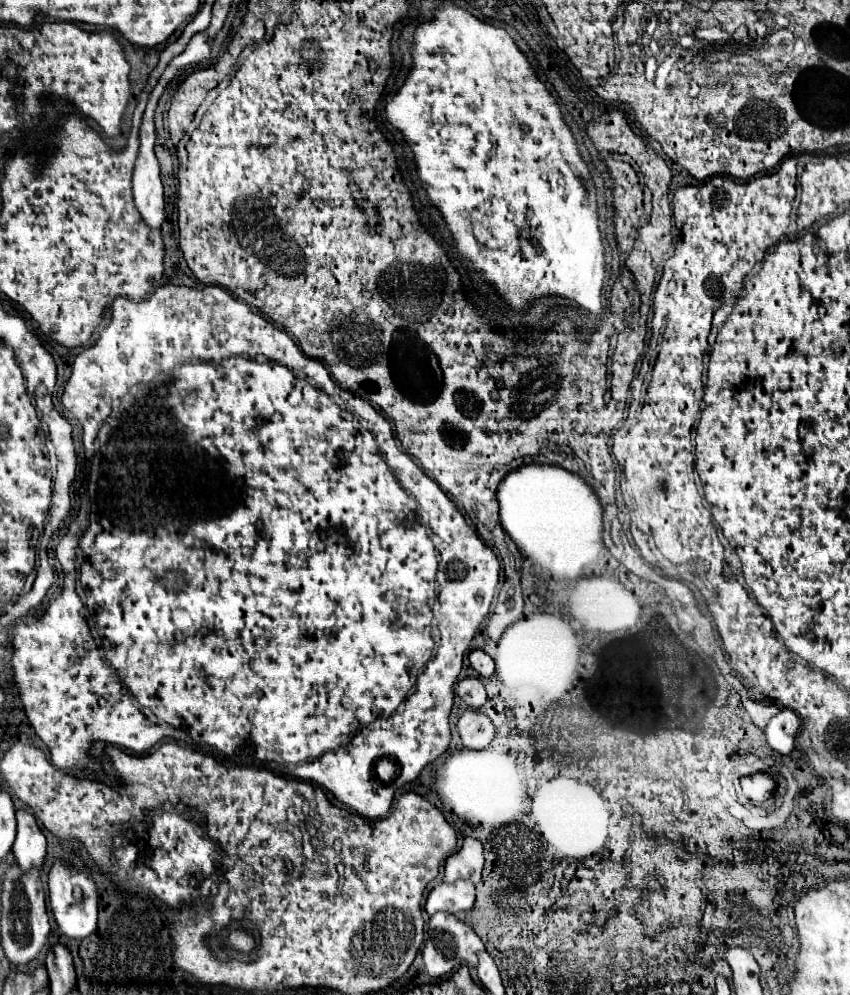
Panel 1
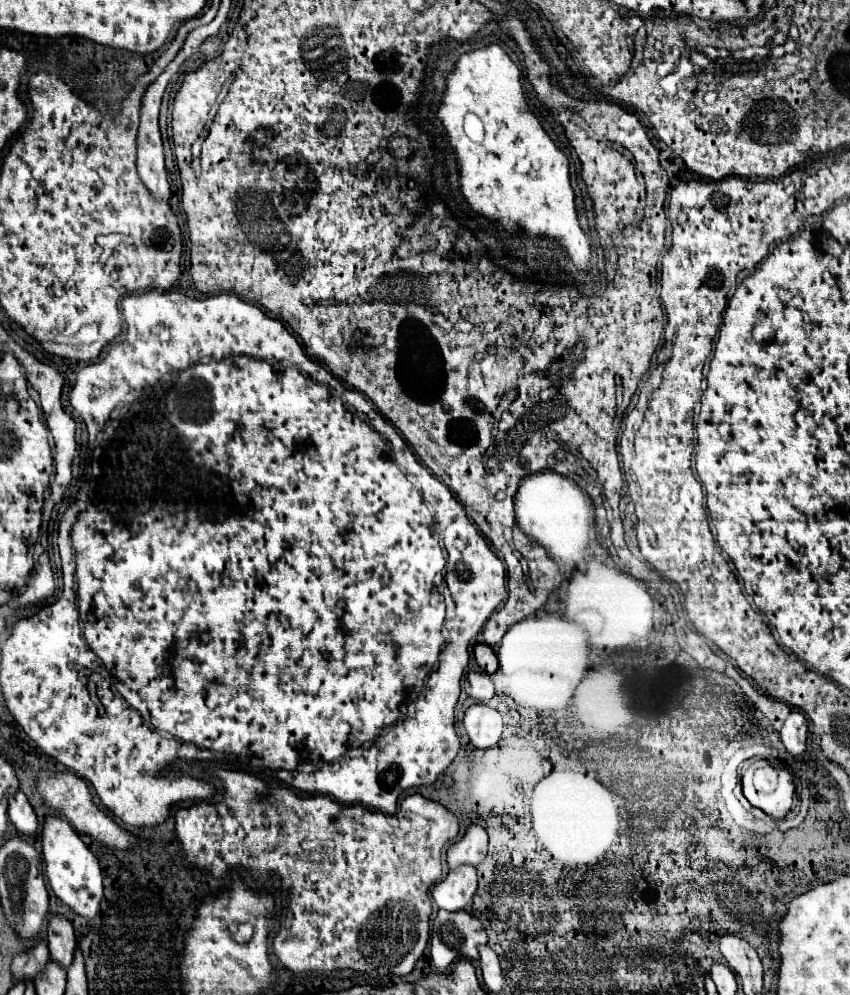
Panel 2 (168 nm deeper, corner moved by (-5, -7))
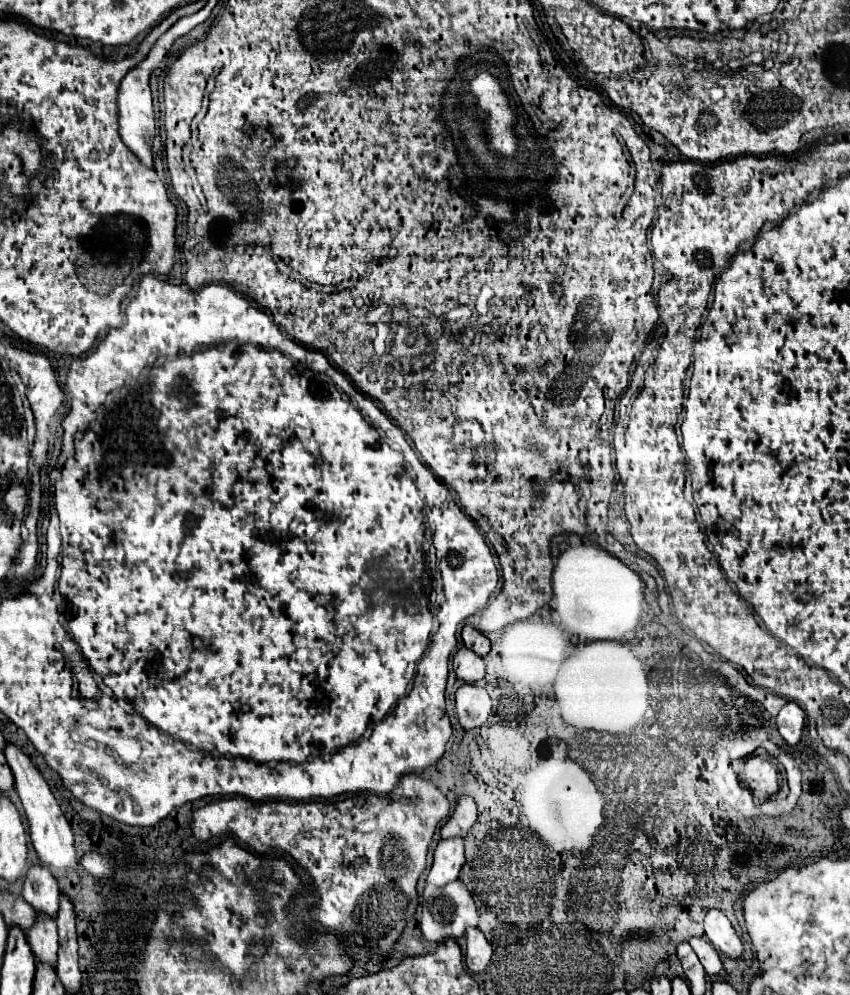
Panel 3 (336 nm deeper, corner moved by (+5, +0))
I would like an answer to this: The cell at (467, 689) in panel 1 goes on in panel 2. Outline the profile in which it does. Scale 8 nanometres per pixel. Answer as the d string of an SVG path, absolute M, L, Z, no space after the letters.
M470 673L470 675L466 677L464 691L466 691L472 699L476 699L476 701L480 701L480 703L488 703L488 701L494 697L494 685L492 685L490 677L484 675L484 673Z

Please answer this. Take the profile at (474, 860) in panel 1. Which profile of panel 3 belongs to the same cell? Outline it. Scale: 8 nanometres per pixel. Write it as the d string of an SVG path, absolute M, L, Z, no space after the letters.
M460 796L458 804L452 812L452 816L448 818L448 822L440 828L442 838L450 838L450 836L464 836L472 824L476 822L476 802L470 796Z

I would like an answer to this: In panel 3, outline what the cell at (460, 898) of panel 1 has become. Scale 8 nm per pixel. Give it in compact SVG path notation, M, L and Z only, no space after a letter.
M460 836L440 840L434 848L434 862L426 880L434 886L444 886L458 878L462 864L464 864L464 840Z

